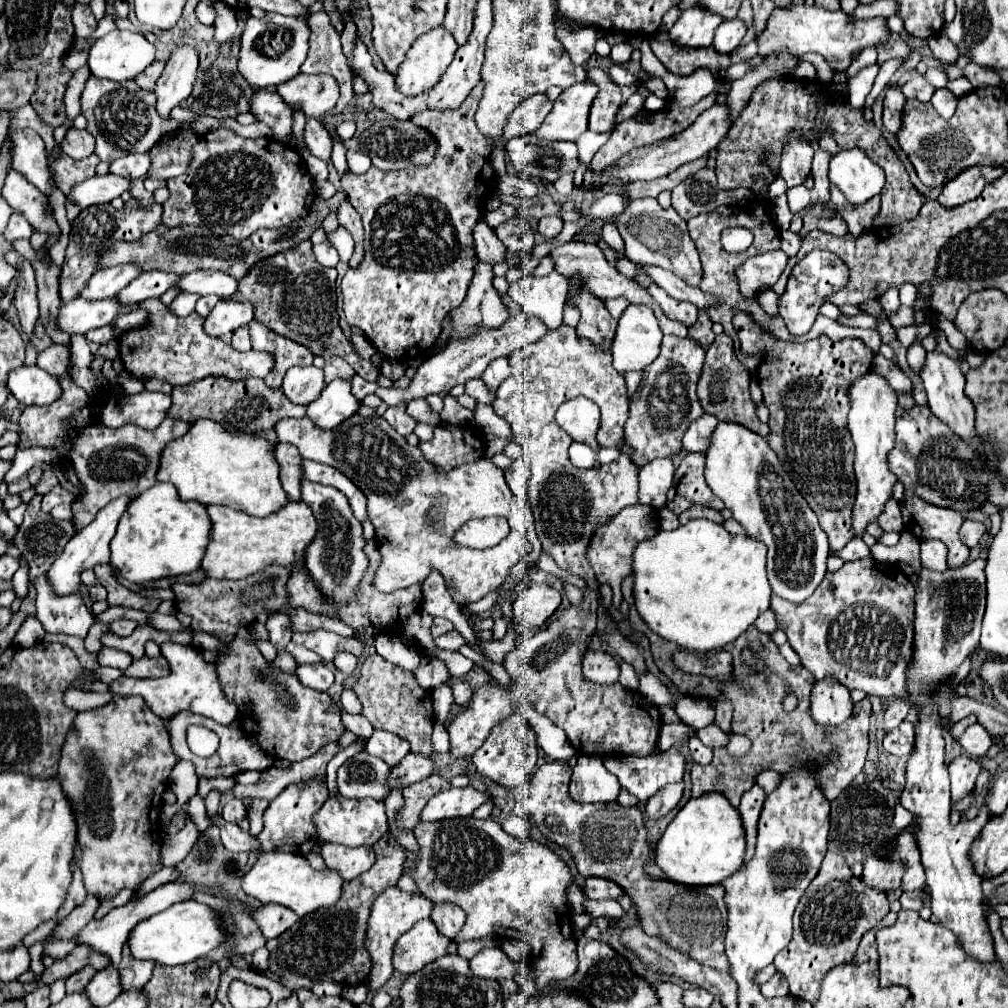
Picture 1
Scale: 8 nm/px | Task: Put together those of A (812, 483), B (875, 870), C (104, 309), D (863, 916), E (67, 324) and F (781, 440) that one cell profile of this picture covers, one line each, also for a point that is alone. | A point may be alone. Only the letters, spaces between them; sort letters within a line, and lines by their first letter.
A F
B
C E
D

